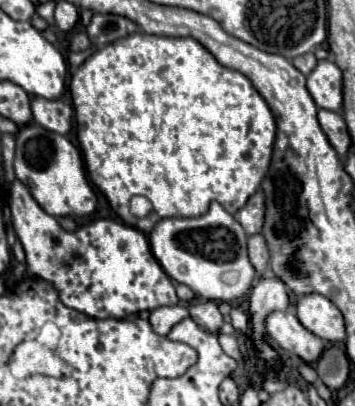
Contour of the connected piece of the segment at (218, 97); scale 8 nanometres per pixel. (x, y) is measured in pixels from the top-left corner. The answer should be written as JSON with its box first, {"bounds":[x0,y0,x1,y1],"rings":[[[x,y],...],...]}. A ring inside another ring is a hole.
{"bounds":[70,33,276,233],"rings":[[[132,33],[128,37],[118,39],[116,43],[110,43],[98,51],[94,51],[74,73],[70,79],[72,87],[72,105],[74,105],[74,115],[76,115],[76,137],[84,155],[84,163],[88,169],[88,175],[92,183],[102,191],[110,203],[110,207],[116,211],[116,215],[126,221],[128,225],[140,229],[142,233],[150,233],[152,227],[158,223],[158,219],[164,217],[198,217],[206,213],[210,201],[218,201],[230,215],[234,215],[238,209],[242,209],[248,201],[250,195],[254,195],[262,183],[262,177],[266,175],[266,169],[270,165],[272,157],[272,145],[276,137],[276,121],[266,105],[266,101],[260,97],[260,93],[252,87],[252,83],[238,71],[222,67],[214,55],[204,49],[198,41],[190,37],[156,37],[148,33]],[[134,195],[144,195],[152,201],[154,211],[146,219],[136,219],[128,205]]]}

